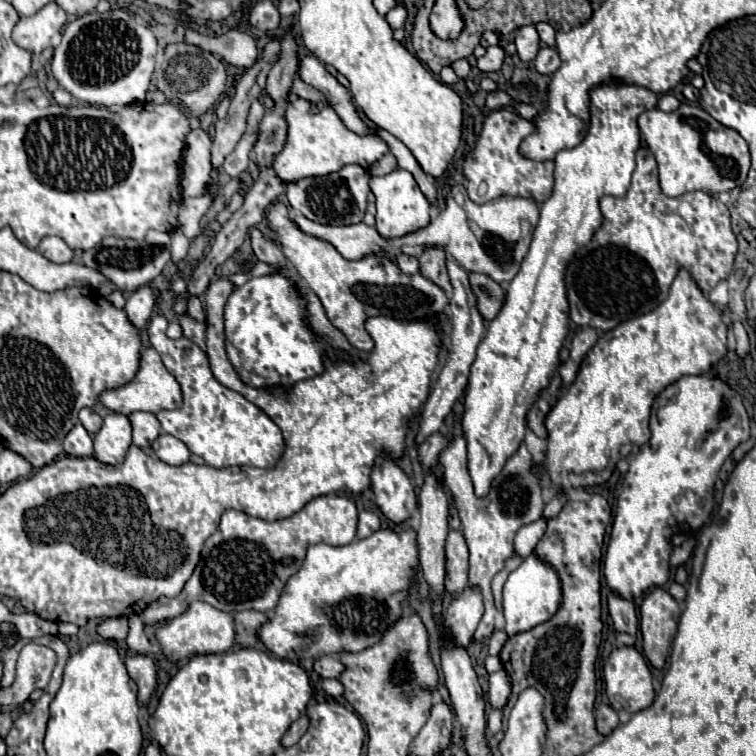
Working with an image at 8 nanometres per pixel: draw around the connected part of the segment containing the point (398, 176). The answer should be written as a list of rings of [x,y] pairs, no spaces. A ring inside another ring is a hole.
[[[394,169],[388,175],[382,177],[372,177],[370,179],[370,189],[376,195],[376,231],[384,239],[396,239],[404,237],[408,233],[414,233],[430,223],[430,203],[418,189],[414,177],[404,171],[404,169]]]

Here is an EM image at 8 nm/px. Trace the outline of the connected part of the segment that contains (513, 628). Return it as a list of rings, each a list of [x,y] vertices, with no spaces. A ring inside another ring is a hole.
[[[536,555],[526,557],[516,571],[510,573],[506,585],[504,585],[504,617],[506,617],[506,633],[512,637],[516,633],[528,631],[536,627],[538,623],[544,623],[554,615],[554,611],[560,607],[562,591],[556,571],[540,561]]]

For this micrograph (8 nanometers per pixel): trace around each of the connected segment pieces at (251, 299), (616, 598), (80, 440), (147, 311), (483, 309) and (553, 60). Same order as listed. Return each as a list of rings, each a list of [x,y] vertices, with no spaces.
[[[270,273],[264,277],[252,277],[242,287],[236,287],[224,307],[224,337],[226,337],[226,355],[228,361],[234,365],[242,383],[254,389],[292,389],[298,381],[312,379],[326,371],[326,345],[324,341],[312,331],[308,311],[306,311],[306,297],[298,289],[298,285],[282,275]]]
[[[610,591],[610,595],[608,595],[608,611],[610,611],[610,617],[612,617],[612,623],[614,623],[616,631],[636,635],[638,617],[636,617],[636,607],[634,607],[633,601],[624,599],[624,597]]]
[[[80,423],[74,425],[70,433],[64,437],[64,451],[72,457],[90,457],[94,453],[92,437]]]
[[[142,287],[138,289],[136,293],[132,293],[126,301],[126,307],[124,307],[124,313],[128,317],[128,321],[138,329],[142,331],[152,315],[152,309],[154,309],[154,295],[152,295],[152,289],[150,287]]]
[[[468,271],[470,289],[476,297],[476,309],[484,323],[490,323],[506,303],[506,289],[496,283],[490,275]]]
[[[544,45],[544,47],[538,51],[538,57],[536,57],[534,65],[536,65],[536,71],[538,71],[538,73],[552,75],[552,73],[560,67],[560,57],[558,57],[558,51],[556,51],[554,47]]]

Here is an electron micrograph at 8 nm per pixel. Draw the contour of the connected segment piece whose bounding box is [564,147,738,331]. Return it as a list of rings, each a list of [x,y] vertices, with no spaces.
[[[646,147],[636,151],[636,169],[626,197],[602,197],[600,211],[602,225],[594,231],[590,243],[576,251],[564,273],[566,295],[570,303],[568,315],[580,327],[610,331],[624,321],[650,313],[666,299],[668,289],[680,269],[686,269],[692,275],[704,295],[708,295],[720,281],[726,281],[732,271],[738,243],[730,227],[728,207],[718,197],[704,191],[666,197],[658,185],[656,159]]]

